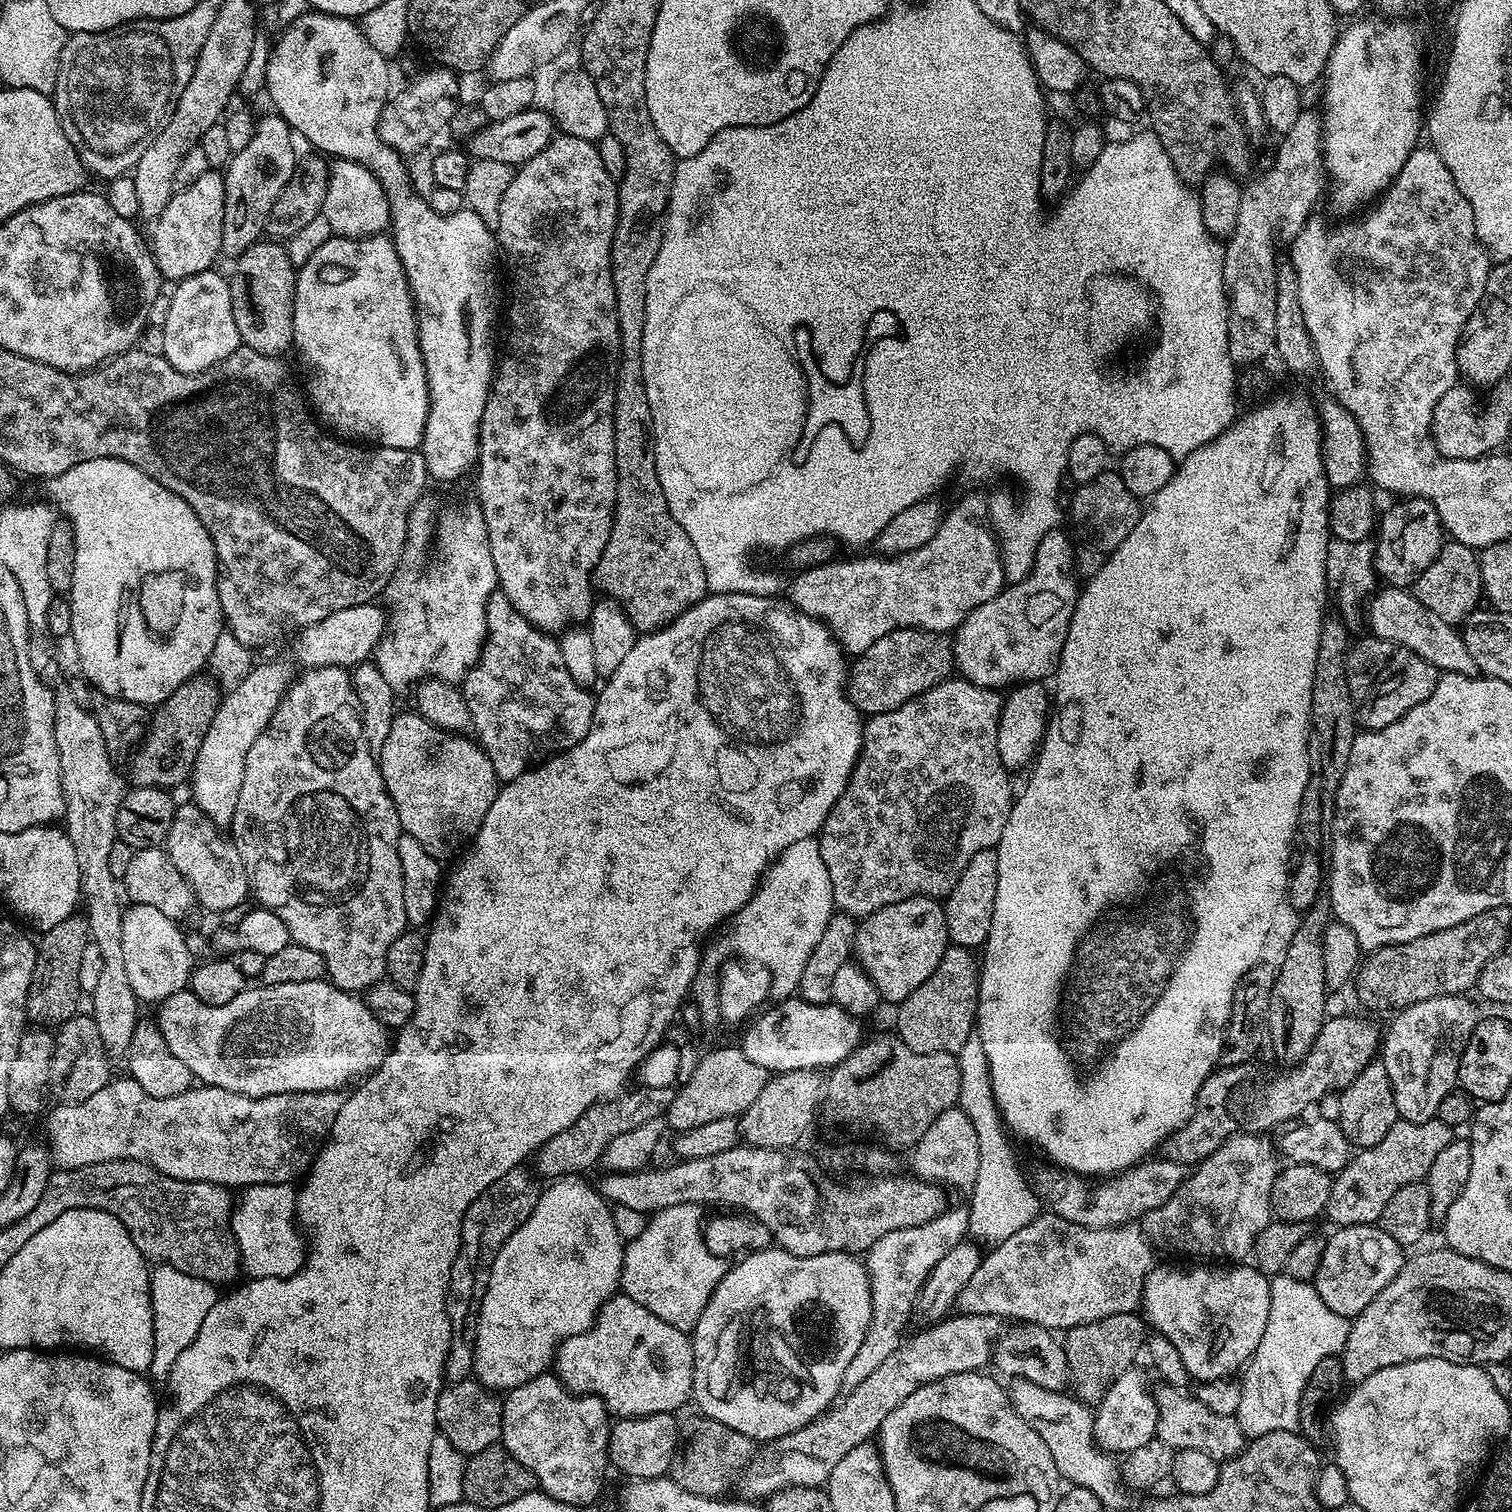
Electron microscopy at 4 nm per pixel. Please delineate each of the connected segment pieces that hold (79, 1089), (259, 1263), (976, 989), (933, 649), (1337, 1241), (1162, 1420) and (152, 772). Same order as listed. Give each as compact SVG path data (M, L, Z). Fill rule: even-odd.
M77 1014L75 1016L71 1016L66 1022L62 1022L58 1025L54 1032L54 1039L52 1042L52 1057L48 1059L48 1065L50 1066L50 1074L48 1075L48 1087L50 1089L51 1095L56 1095L55 1098L61 1104L77 1104L78 1102L86 1102L86 1098L90 1098L93 1094L98 1094L98 1090L102 1090L105 1088L109 1082L109 1080L113 1079L114 1072L112 1072L112 1068L108 1065L108 1060L110 1061L110 1053L104 1049L104 1043L102 1042L102 1038L98 1035L98 1026L92 1021L91 1015L88 1014Z
M254 1184L243 1189L242 1195L244 1197L239 1197L238 1203L235 1205L232 1214L232 1234L236 1238L236 1247L240 1249L240 1259L242 1261L243 1271L249 1277L255 1278L257 1276L265 1276L266 1278L286 1278L287 1276L294 1275L295 1272L299 1272L301 1268L304 1267L304 1261L306 1259L306 1240L302 1235L301 1229L298 1227L298 1221L296 1219L296 1194L297 1189L293 1187L292 1184ZM252 1200L276 1200L276 1216L255 1216L252 1213Z
M950 946L938 962L938 970L895 1009L895 1035L918 1054L957 1054L976 1028L976 1000L980 997L980 965L970 948Z
M899 628L859 653L846 681L846 695L865 717L898 710L934 685L949 679L954 672L954 657L947 635L925 632L922 628Z
M1370 1224L1337 1227L1336 1233L1327 1237L1322 1254L1322 1266L1318 1266L1315 1278L1316 1293L1334 1310L1334 1314L1354 1318L1388 1283L1402 1270L1406 1259L1405 1249L1379 1226Z
M1160 1386L1157 1392L1155 1389L1154 1399L1156 1401L1156 1409L1158 1410L1156 1439L1162 1441L1166 1446L1170 1446L1174 1450L1182 1448L1186 1450L1202 1450L1202 1454L1210 1454L1210 1458L1214 1458L1217 1462L1228 1460L1230 1457L1237 1456L1240 1452L1244 1451L1246 1437L1235 1416L1214 1414L1206 1406L1202 1406L1202 1402L1197 1400L1195 1395L1171 1386Z
M204 675L192 676L155 707L145 739L130 762L130 782L135 787L171 788L191 777L201 738L209 729L222 699L221 687L214 676Z

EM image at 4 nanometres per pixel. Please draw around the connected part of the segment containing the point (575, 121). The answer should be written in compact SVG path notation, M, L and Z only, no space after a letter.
M543 64L533 73L533 107L553 118L557 129L567 136L598 142L608 132L608 115L588 74L582 70L559 72L557 65Z

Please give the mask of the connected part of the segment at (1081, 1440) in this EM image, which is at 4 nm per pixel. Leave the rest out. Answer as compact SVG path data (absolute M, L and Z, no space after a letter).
M1013 1379L1007 1385L1006 1391L1017 1414L1026 1418L1026 1422L1034 1430L1038 1430L1038 1438L1042 1438L1050 1454L1054 1454L1054 1466L1058 1466L1061 1477L1067 1483L1069 1480L1069 1485L1085 1488L1089 1494L1102 1501L1105 1509L1112 1510L1123 1506L1125 1489L1122 1487L1122 1476L1118 1471L1117 1461L1115 1464L1112 1461L1115 1459L1092 1437L1094 1412L1089 1405L1083 1404L1067 1391L1046 1390L1025 1380Z

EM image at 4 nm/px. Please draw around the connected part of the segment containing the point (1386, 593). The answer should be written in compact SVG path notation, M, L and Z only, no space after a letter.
M1384 586L1367 601L1366 624L1369 624L1371 635L1386 638L1397 648L1405 648L1418 658L1426 658L1441 673L1457 672L1463 676L1475 676L1478 669L1470 650L1466 650L1463 635L1453 625L1442 622L1438 614L1426 610L1422 602L1412 595L1411 591L1402 588Z

